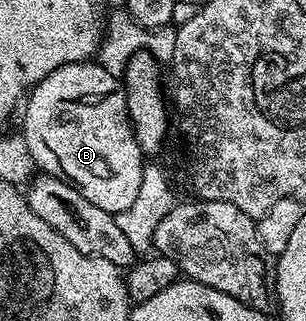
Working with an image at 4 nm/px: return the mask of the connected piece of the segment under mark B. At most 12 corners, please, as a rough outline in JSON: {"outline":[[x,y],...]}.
{"outline":[[97,61],[36,83],[34,164],[115,216],[147,163]]}

